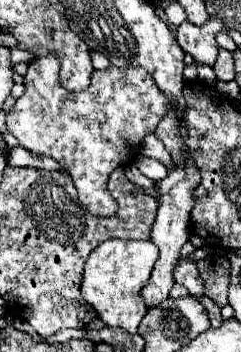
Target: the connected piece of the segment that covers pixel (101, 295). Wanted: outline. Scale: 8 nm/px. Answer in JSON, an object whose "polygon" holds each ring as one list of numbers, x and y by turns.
{"polygon":[[107,239,89,255,81,281,81,297,97,311,99,319,103,319,105,325,121,327,129,333,137,333,139,323,147,313,147,307,139,297,139,291,147,285,157,255,159,251,149,239,145,241]]}

